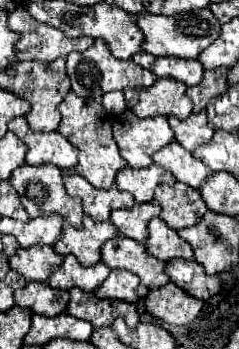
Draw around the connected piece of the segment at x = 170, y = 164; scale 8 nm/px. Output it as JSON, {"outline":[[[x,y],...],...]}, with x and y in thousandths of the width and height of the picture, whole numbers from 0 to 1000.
{"outline":[[[736,404],[653,433],[636,456],[653,473],[703,484],[736,519],[778,524],[812,542],[828,542],[854,524],[854,513],[879,501],[879,484],[845,461],[820,461],[803,438],[770,433],[770,421],[753,421],[753,410]]]}

